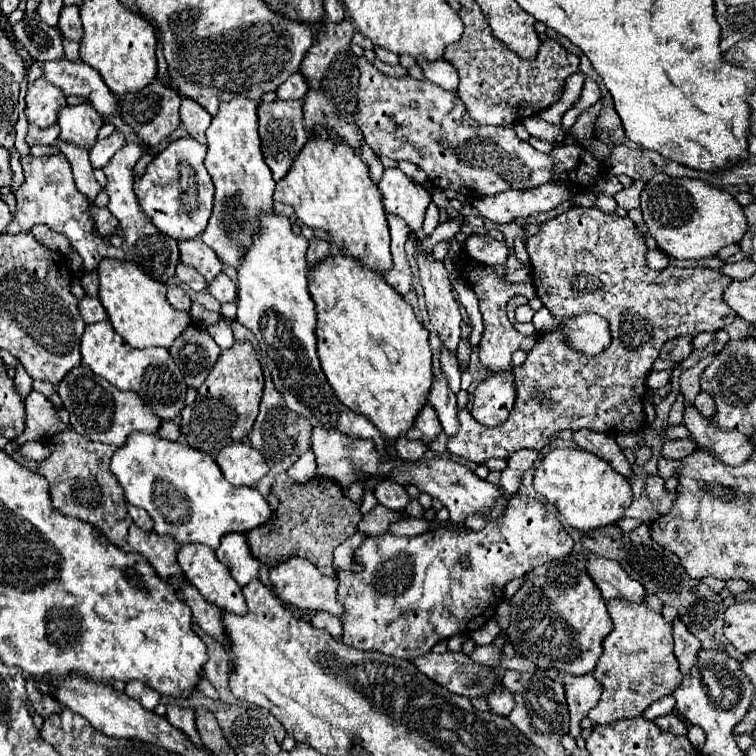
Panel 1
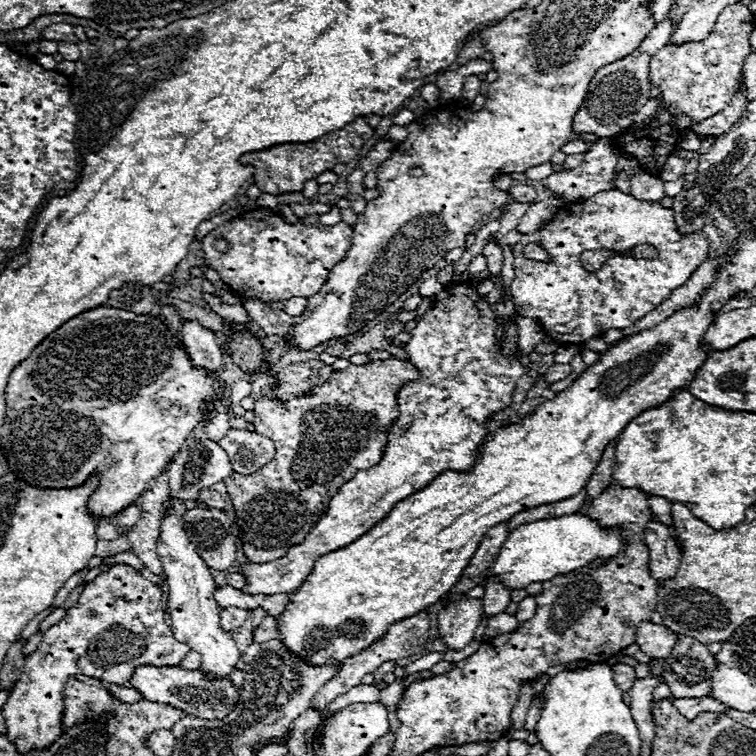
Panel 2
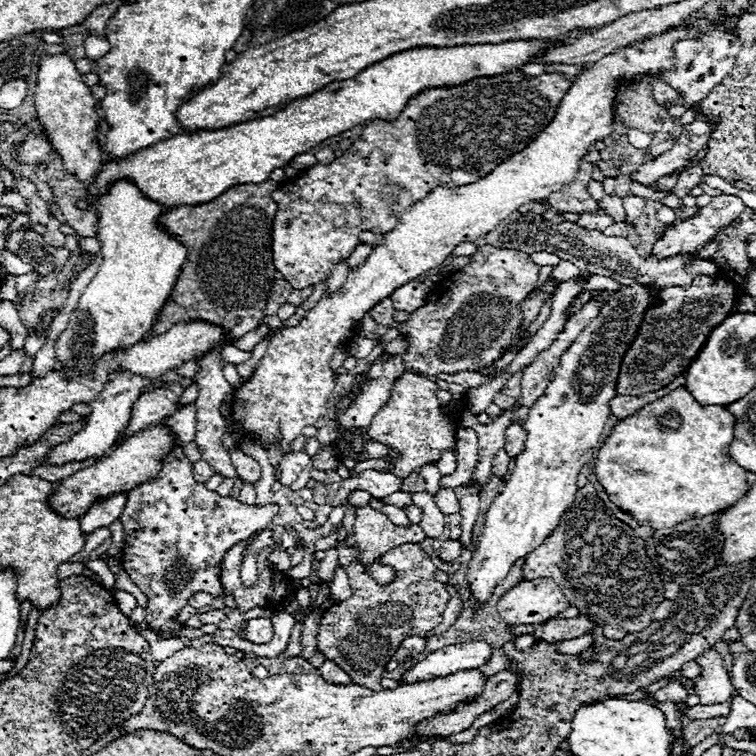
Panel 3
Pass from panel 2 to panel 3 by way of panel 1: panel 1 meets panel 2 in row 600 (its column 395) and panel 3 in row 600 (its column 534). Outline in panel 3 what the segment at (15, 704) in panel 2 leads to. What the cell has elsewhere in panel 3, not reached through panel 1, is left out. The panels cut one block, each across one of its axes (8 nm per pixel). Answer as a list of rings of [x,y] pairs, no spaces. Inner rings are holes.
[[[174,446],[166,458],[162,458],[162,470],[156,478],[152,478],[146,484],[138,484],[128,494],[128,502],[118,516],[118,520],[124,526],[124,550],[122,550],[122,566],[126,574],[132,578],[132,582],[148,596],[146,606],[146,622],[162,630],[160,638],[170,638],[172,632],[176,632],[182,624],[178,624],[174,618],[178,610],[186,606],[192,594],[196,592],[210,592],[214,596],[222,594],[220,586],[220,562],[224,554],[238,542],[250,538],[254,532],[260,532],[268,526],[268,522],[274,520],[278,514],[278,504],[266,504],[266,506],[246,506],[230,496],[220,496],[212,490],[206,490],[200,482],[192,476],[192,462],[186,458],[182,446]]]

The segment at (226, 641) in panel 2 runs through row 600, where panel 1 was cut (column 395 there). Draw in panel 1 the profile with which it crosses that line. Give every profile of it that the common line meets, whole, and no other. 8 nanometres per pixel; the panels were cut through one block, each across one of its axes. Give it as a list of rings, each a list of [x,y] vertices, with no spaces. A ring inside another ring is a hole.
[[[398,168],[384,170],[378,188],[382,190],[386,212],[400,216],[412,232],[418,232],[424,222],[424,212],[432,202],[430,194]]]

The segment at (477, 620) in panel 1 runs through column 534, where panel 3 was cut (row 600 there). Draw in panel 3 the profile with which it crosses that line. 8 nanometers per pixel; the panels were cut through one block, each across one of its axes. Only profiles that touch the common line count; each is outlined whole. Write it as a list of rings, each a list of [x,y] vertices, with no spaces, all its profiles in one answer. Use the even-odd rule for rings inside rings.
[[[550,578],[522,580],[498,600],[498,612],[508,624],[538,624],[568,608],[566,596]]]

